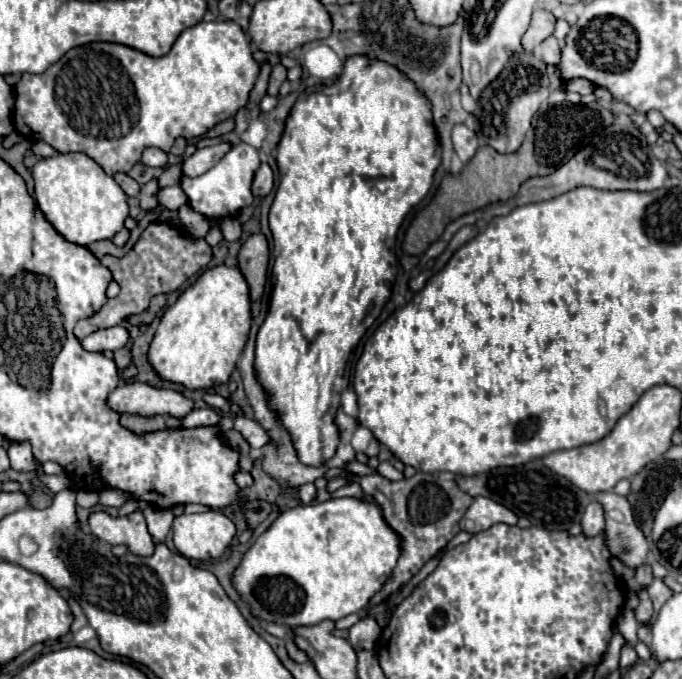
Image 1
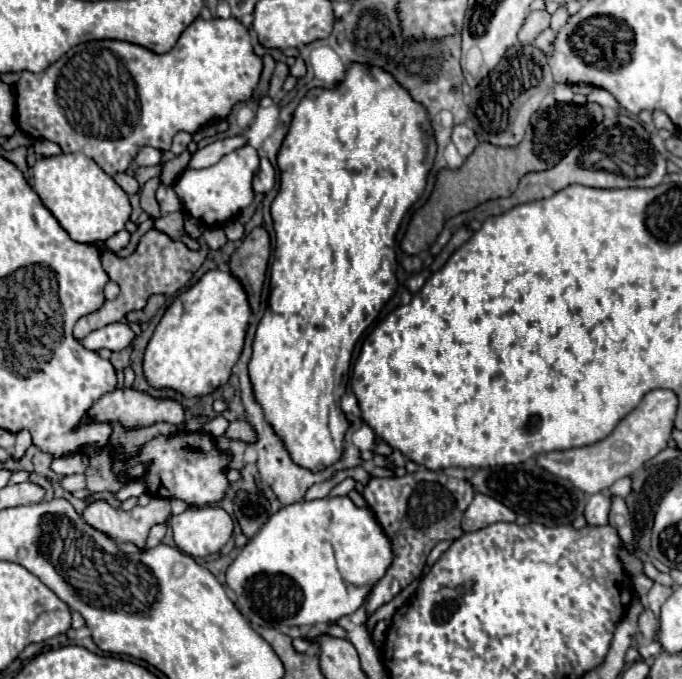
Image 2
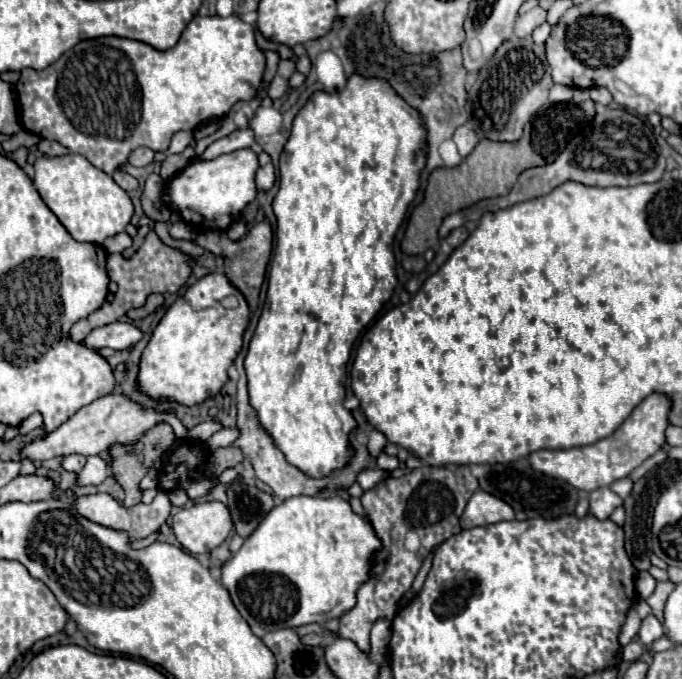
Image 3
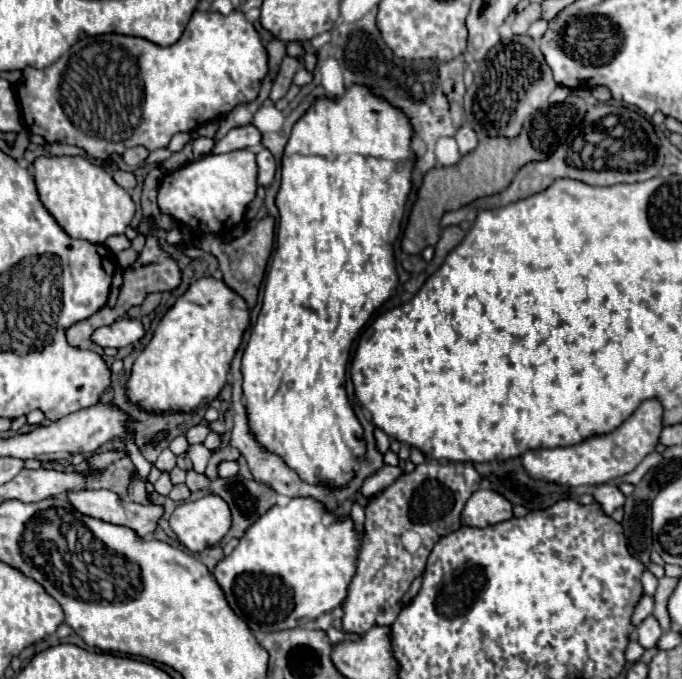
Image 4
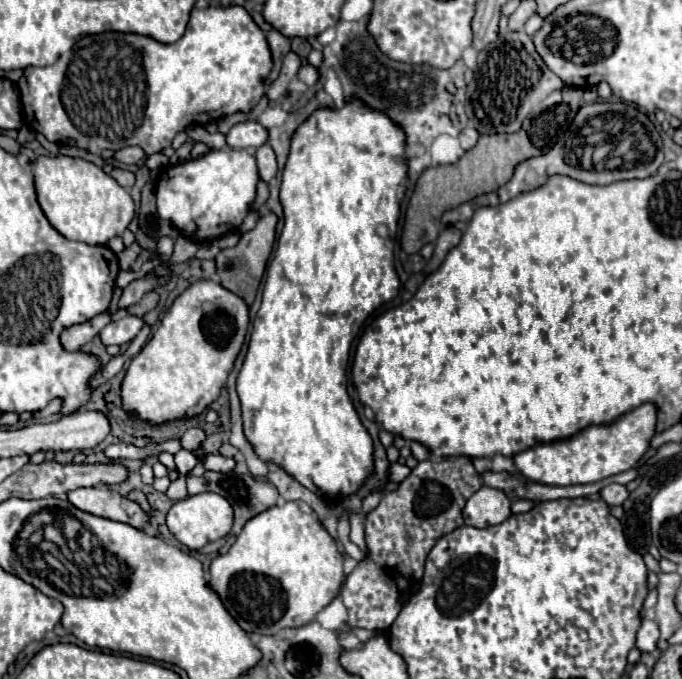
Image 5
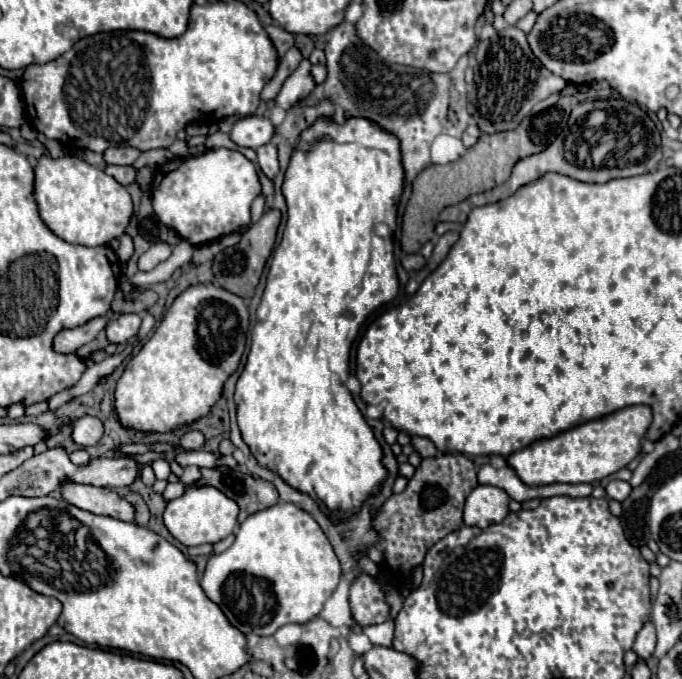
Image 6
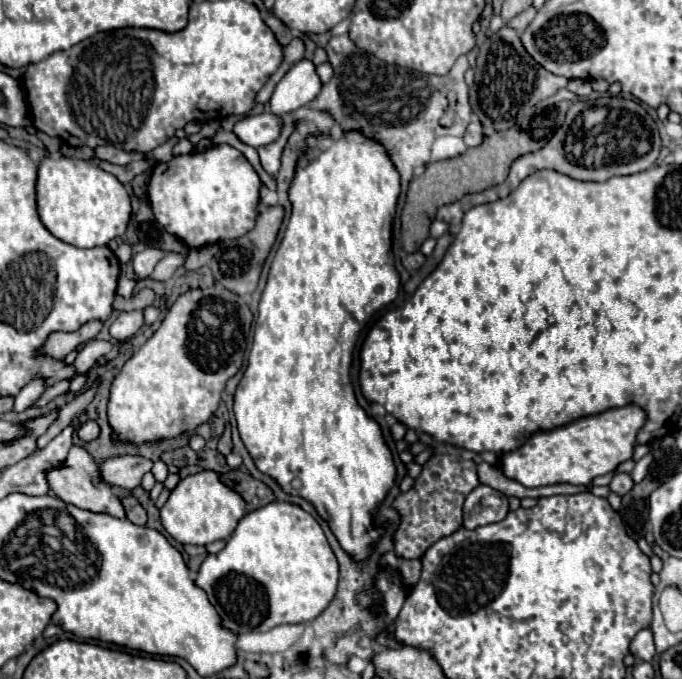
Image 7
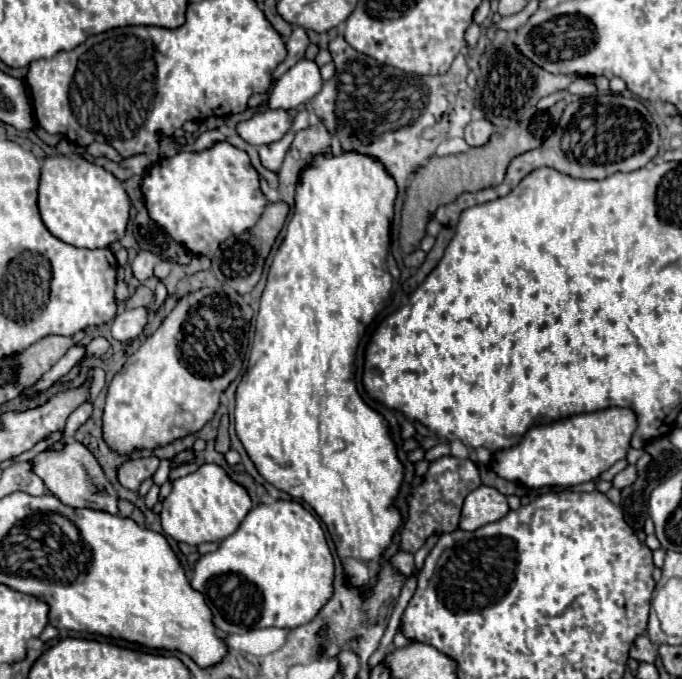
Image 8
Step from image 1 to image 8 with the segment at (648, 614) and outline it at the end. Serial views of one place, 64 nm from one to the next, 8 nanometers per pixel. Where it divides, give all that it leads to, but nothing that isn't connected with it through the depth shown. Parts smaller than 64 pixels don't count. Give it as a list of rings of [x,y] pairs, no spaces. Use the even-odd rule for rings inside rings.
[[[638,636],[632,650],[630,650],[630,658],[638,660],[638,662],[654,662],[656,660],[656,646],[648,640],[648,636]]]

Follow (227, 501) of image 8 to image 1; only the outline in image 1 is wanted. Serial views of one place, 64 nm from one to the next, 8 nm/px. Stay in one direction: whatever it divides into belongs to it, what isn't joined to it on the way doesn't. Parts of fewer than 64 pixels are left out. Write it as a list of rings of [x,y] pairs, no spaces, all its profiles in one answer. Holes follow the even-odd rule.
[[[220,510],[174,518],[174,546],[190,560],[216,560],[232,542],[234,522]]]

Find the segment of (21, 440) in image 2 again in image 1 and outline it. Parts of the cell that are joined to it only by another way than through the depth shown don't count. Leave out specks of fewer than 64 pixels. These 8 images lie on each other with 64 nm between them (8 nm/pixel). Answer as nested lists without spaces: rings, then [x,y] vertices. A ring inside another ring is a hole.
[[[24,440],[24,442],[14,442],[8,448],[8,456],[10,456],[10,466],[18,472],[28,472],[28,470],[36,470],[36,460],[32,456],[32,446]]]

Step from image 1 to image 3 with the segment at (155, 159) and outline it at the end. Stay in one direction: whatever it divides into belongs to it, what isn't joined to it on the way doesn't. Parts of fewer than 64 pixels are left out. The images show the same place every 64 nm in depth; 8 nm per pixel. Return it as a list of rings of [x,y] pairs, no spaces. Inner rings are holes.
[[[136,148],[130,156],[128,156],[128,164],[132,164],[132,166],[146,166],[146,164],[150,164],[154,160],[154,152],[150,150],[150,148]]]

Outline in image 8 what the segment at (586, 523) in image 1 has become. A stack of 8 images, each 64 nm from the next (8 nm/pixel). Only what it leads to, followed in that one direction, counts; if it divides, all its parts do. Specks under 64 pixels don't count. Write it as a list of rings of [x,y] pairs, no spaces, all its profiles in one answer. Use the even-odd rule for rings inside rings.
[[[628,464],[622,472],[618,472],[616,476],[614,476],[614,488],[618,488],[618,490],[622,490],[622,488],[626,488],[626,486],[630,486],[634,480],[636,480],[636,464]]]

